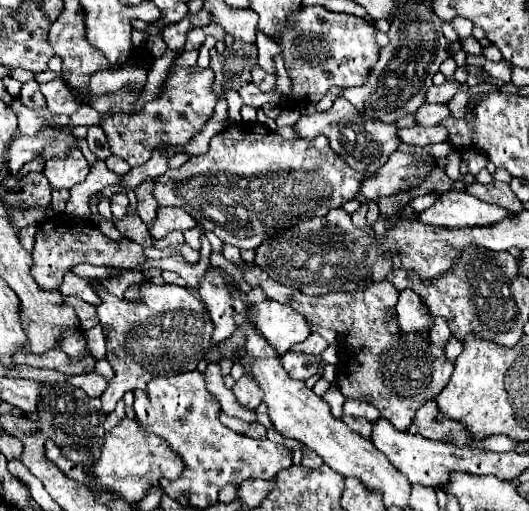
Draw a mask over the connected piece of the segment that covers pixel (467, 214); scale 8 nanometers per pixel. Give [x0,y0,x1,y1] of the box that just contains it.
[420,192,512,228]

